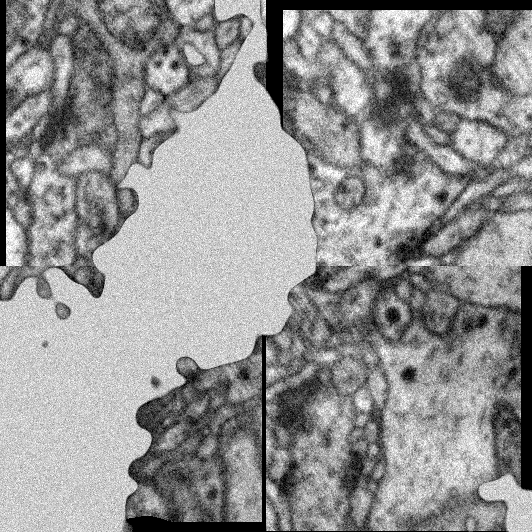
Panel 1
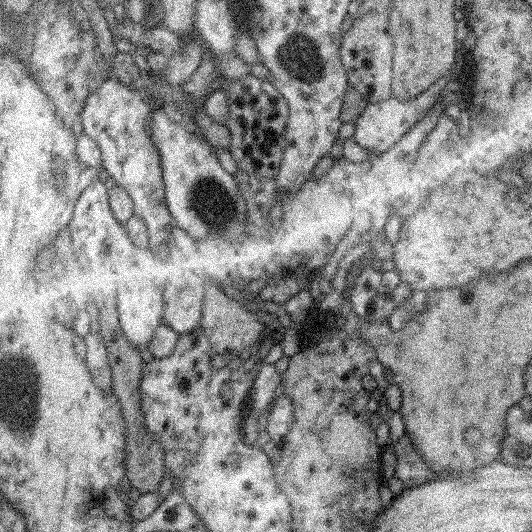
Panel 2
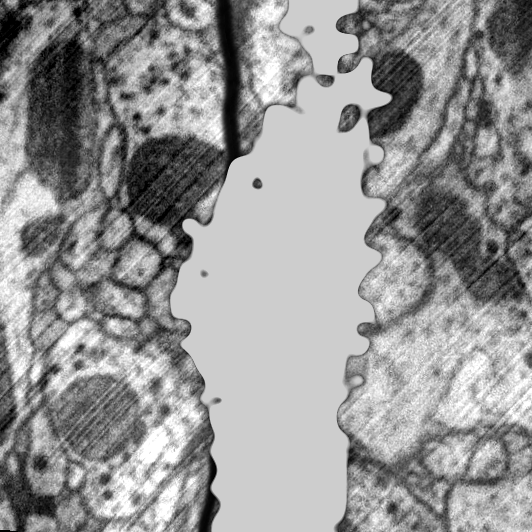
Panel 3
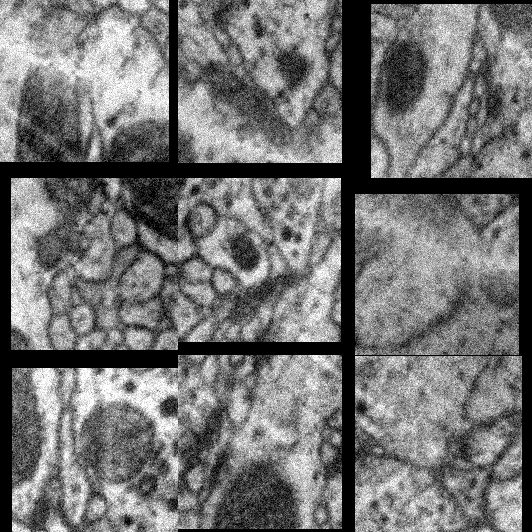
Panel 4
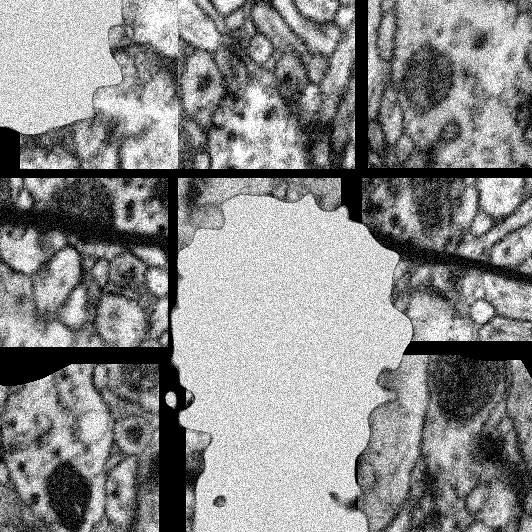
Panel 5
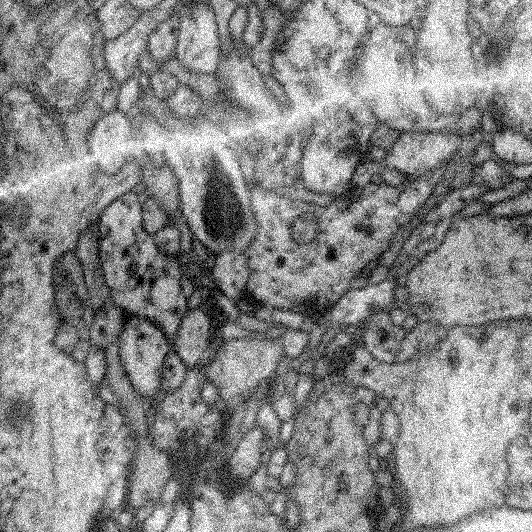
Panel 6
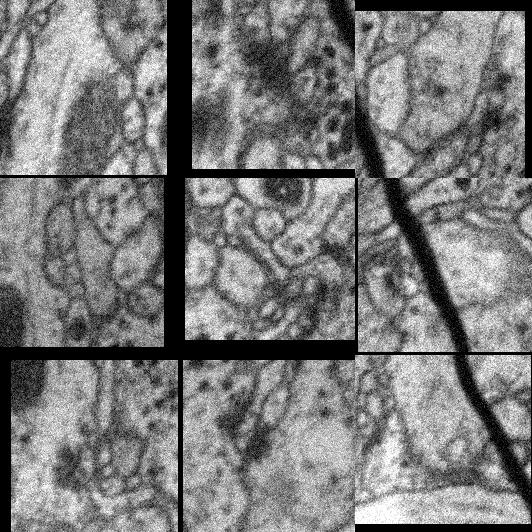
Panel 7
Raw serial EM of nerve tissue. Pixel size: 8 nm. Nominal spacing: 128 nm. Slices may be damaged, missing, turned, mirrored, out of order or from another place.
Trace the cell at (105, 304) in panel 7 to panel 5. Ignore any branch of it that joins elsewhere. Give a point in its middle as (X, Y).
(14, 291)

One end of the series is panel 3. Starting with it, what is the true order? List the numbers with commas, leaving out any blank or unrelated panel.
3, 4, 5, 7, 2, 6, 1

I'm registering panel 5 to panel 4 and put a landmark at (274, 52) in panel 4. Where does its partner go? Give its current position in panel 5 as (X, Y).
(45, 475)

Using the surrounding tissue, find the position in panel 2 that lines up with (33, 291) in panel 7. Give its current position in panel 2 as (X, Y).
(45, 339)

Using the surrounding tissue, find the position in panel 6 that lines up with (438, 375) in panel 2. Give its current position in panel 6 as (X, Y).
(433, 411)

